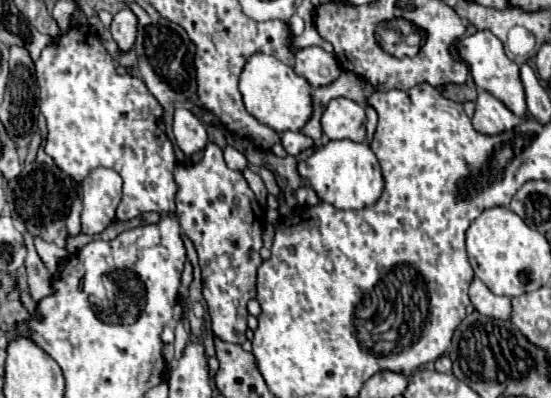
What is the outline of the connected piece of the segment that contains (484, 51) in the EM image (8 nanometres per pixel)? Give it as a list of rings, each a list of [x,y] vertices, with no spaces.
[[[487,30],[475,33],[469,39],[460,40],[455,46],[455,50],[457,55],[468,64],[478,88],[500,98],[500,102],[504,102],[508,106],[508,110],[512,110],[512,114],[516,114],[518,118],[526,116],[528,108],[524,102],[524,86],[520,86],[520,68],[506,56],[503,43],[496,36]]]

